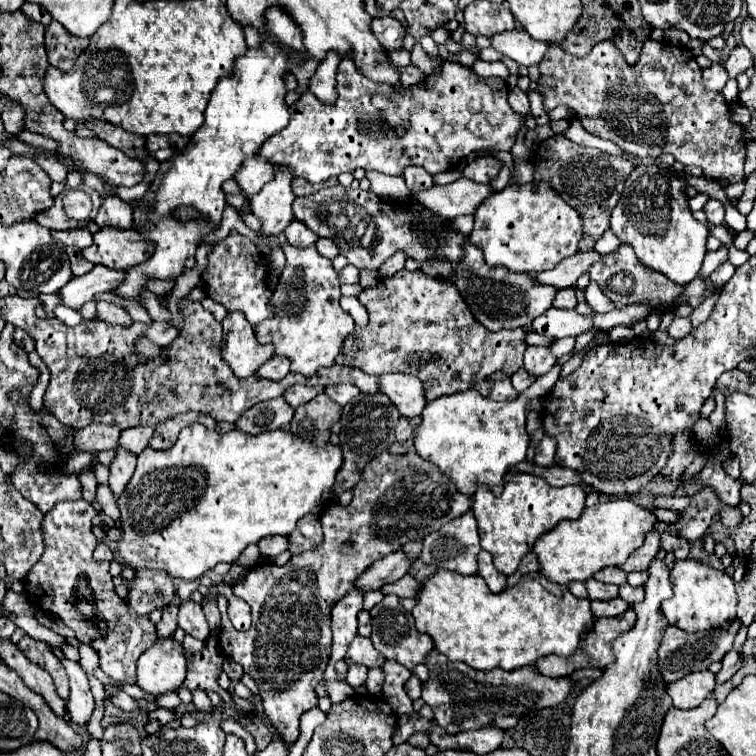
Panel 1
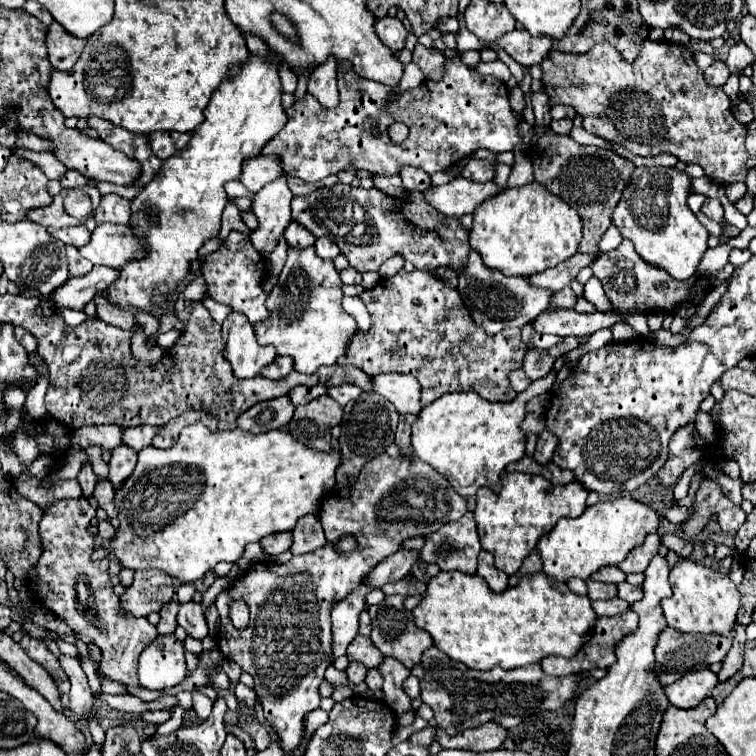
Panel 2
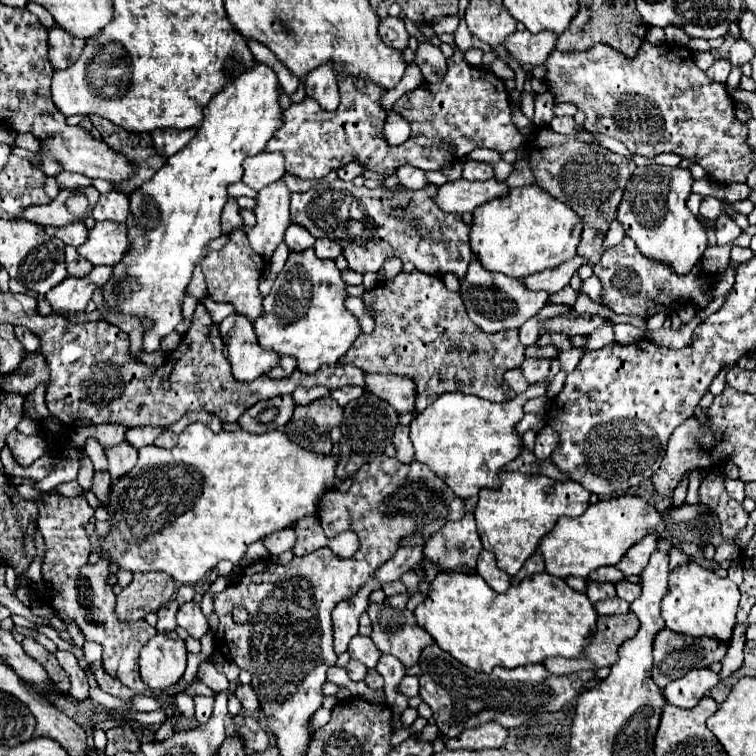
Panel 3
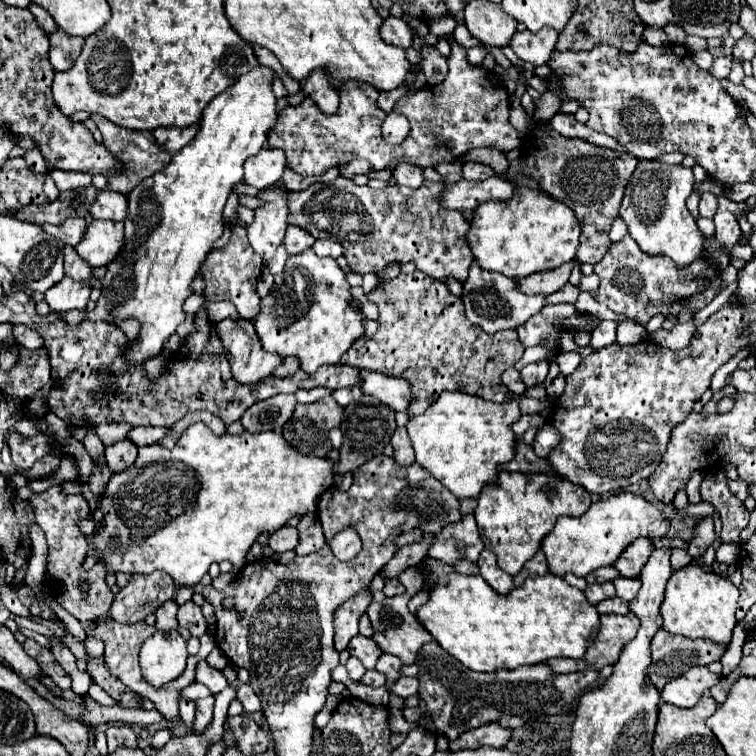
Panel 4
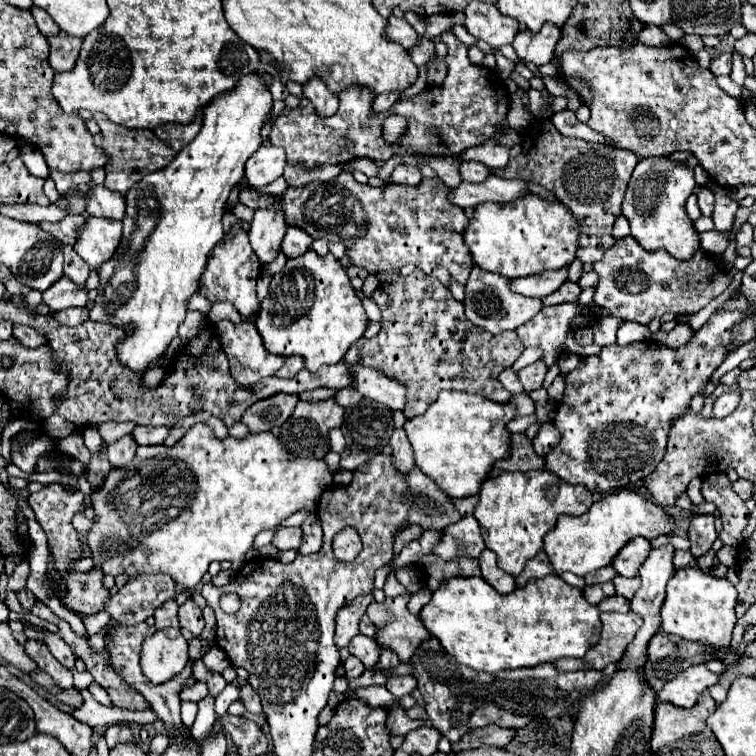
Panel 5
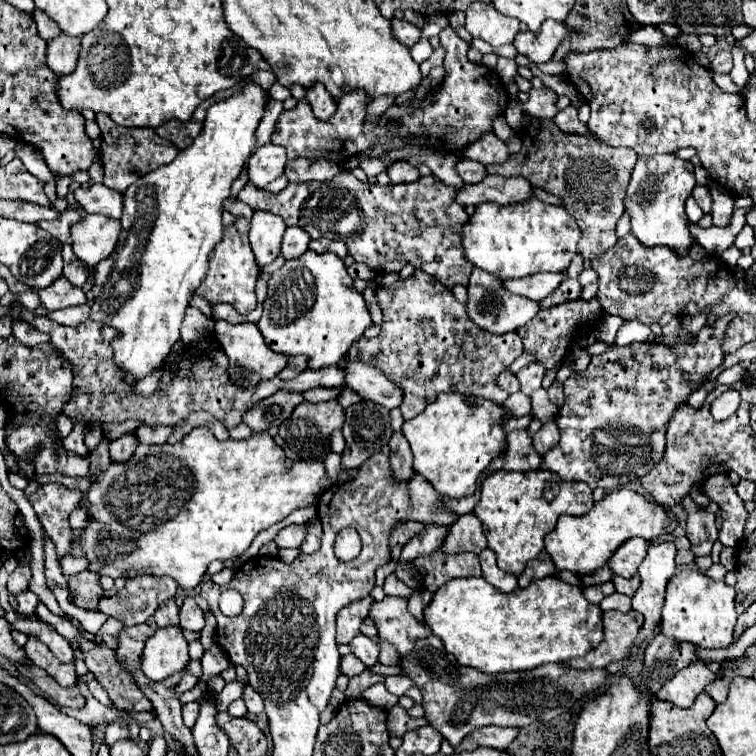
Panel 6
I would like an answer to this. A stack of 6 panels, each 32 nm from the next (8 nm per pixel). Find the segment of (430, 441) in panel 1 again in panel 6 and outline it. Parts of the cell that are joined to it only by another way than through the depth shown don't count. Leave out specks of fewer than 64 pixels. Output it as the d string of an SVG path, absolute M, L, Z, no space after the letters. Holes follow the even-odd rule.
M462 392L438 394L436 402L428 404L422 414L406 420L402 426L402 432L414 452L414 470L448 498L474 494L478 480L490 462L506 450L506 432L502 424L508 418L512 418L510 410L490 400Z

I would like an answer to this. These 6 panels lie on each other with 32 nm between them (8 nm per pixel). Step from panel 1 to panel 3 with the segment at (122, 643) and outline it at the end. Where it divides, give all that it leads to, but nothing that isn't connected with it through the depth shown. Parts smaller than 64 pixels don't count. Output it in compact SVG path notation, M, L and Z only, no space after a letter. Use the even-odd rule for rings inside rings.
M50 492L46 496L46 504L38 504L38 510L38 530L46 544L42 558L42 582L48 606L52 606L56 612L64 612L72 622L76 622L86 640L98 642L102 646L102 668L112 678L120 680L134 692L144 692L146 686L138 680L138 654L142 646L157 634L157 630L146 620L144 624L118 620L114 614L116 594L108 584L108 562L88 564L92 544L84 526L94 516L94 508L90 508L84 496L64 498Z

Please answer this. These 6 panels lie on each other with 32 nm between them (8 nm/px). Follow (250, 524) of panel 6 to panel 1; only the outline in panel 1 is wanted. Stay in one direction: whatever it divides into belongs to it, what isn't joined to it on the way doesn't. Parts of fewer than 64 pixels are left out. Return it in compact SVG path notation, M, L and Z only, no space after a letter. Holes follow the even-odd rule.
M192 424L190 428L184 428L176 440L176 444L166 450L166 452L150 452L150 448L146 448L140 456L138 456L138 464L136 464L136 472L126 488L126 492L118 498L118 508L122 512L122 538L120 542L116 542L116 554L118 558L132 566L134 570L140 568L158 568L168 572L172 578L178 580L196 580L200 578L206 570L214 568L218 562L234 562L240 552L248 546L248 544L256 544L260 538L264 536L272 536L272 534L280 534L280 536L288 536L292 534L292 530L296 528L296 522L310 512L320 512L322 506L330 500L330 492L332 492L332 484L336 480L336 474L342 466L342 452L340 446L334 446L332 442L328 442L326 446L316 446L310 444L308 440L294 436L290 432L284 430L274 430L274 432L262 432L258 436L250 436L238 430L232 430L228 434L216 434L206 430L206 426L202 424Z

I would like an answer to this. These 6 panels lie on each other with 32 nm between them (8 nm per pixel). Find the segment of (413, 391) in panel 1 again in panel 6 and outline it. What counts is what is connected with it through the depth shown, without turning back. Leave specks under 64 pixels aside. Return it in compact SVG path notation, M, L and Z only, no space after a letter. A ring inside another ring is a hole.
M346 360L346 384L364 400L382 404L388 410L400 408L402 404L402 388L390 382L382 372L378 372L378 368L370 368L370 364Z

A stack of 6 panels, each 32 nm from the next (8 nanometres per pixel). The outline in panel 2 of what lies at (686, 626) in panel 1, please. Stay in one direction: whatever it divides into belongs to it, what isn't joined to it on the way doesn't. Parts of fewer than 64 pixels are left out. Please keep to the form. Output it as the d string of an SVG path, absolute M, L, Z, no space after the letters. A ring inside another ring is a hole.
M678 560L670 570L670 586L674 592L672 598L662 600L662 610L668 626L678 628L680 632L718 632L726 636L726 632L730 632L736 624L740 596L736 584L728 576L692 560Z

